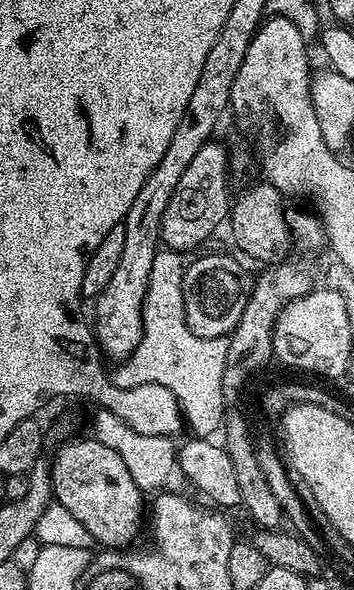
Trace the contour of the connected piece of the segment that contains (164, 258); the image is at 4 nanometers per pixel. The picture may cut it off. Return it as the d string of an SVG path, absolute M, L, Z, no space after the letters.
M171 250L157 251L154 258L154 266L150 266L150 282L146 286L146 298L144 299L144 329L142 338L127 360L119 365L114 372L114 383L117 388L137 388L147 384L166 386L170 394L180 404L180 413L189 432L196 438L212 438L223 429L226 415L226 401L224 387L222 386L222 370L226 370L226 354L228 353L228 341L223 336L218 338L202 338L190 330L190 326L184 317L184 269L186 256L183 252Z

